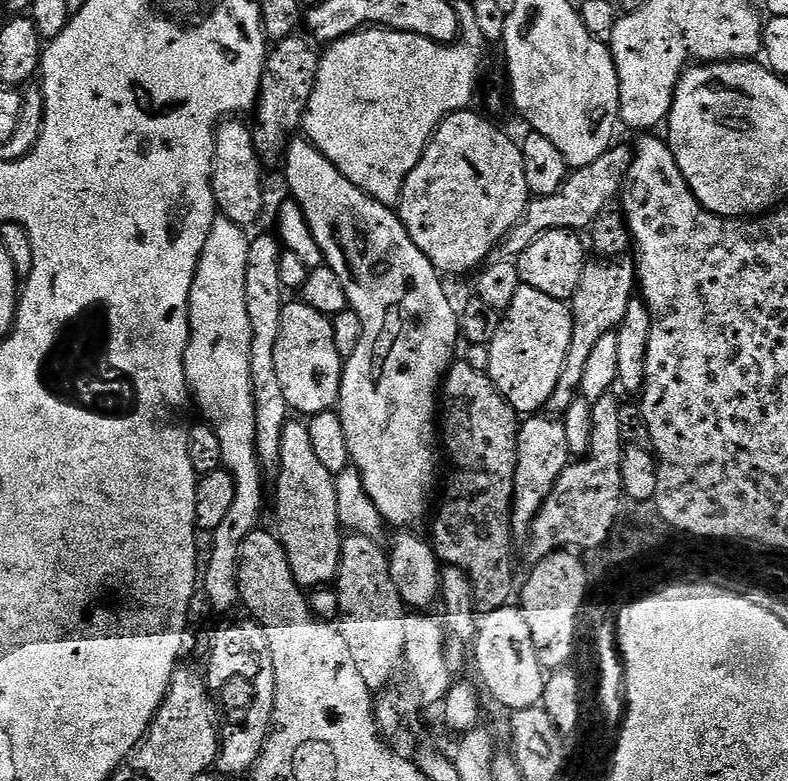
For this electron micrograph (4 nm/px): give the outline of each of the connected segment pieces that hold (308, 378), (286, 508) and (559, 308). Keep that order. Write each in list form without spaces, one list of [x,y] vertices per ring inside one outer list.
[[[303,302],[285,303],[280,311],[280,329],[274,346],[274,370],[289,409],[311,418],[337,407],[344,360],[336,349],[331,319]]]
[[[292,418],[284,426],[284,433],[280,439],[280,485],[276,488],[276,516],[280,519],[278,539],[288,556],[288,565],[292,576],[301,589],[311,590],[321,586],[328,586],[336,579],[336,571],[340,569],[340,549],[342,547],[342,529],[338,510],[336,509],[336,494],[330,473],[322,462],[318,462],[318,454],[314,454],[308,425],[303,419]]]
[[[521,286],[488,345],[487,375],[517,413],[539,413],[558,386],[571,341],[571,307],[563,300],[550,298],[550,294],[542,294],[542,290]]]

